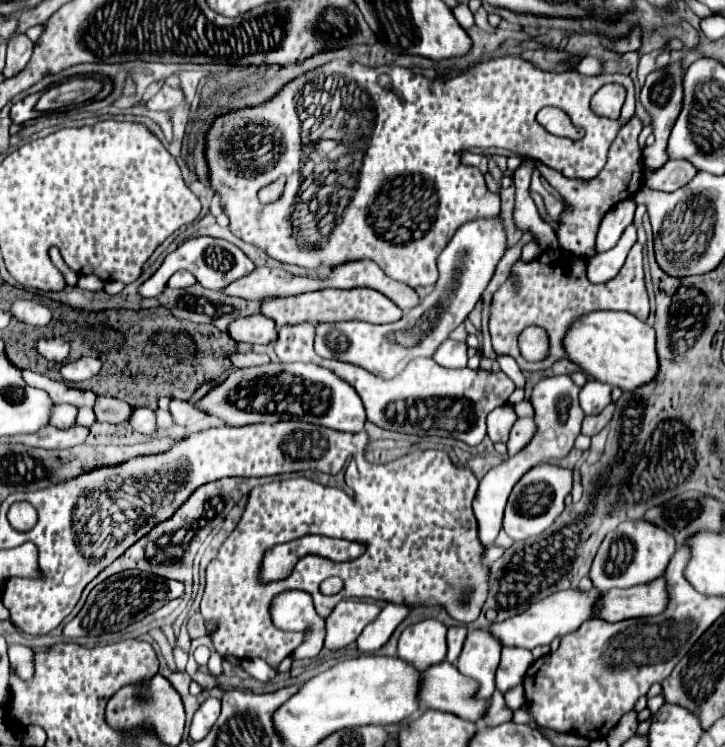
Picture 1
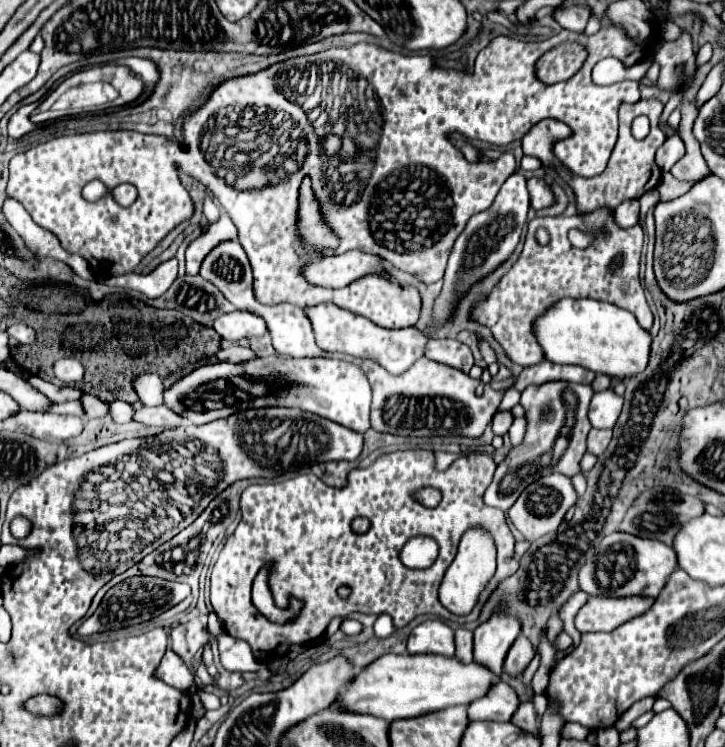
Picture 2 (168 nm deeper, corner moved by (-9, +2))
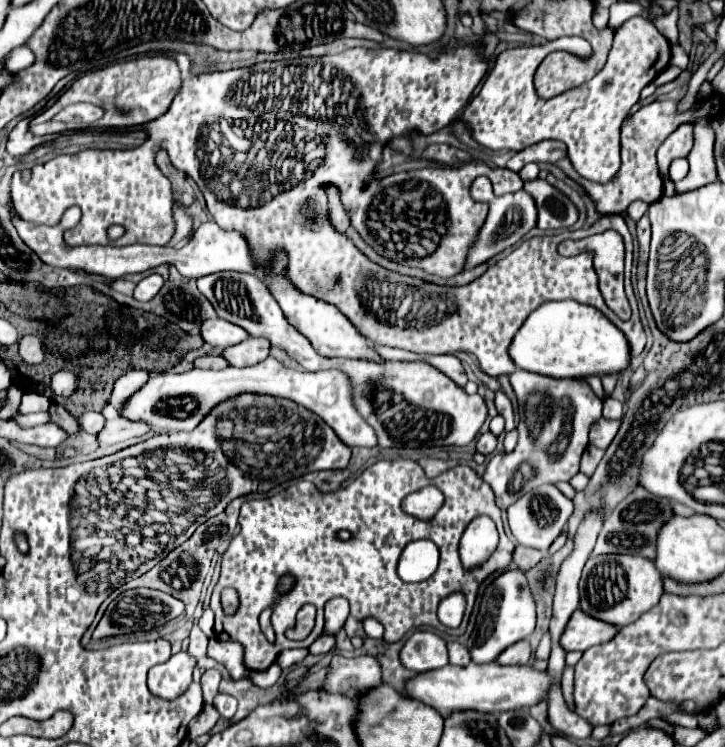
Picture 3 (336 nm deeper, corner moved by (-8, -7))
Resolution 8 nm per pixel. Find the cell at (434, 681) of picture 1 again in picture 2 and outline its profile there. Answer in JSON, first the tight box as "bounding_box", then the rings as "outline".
{"bounding_box":[469,680,519,722],"outline":[[[497,680],[489,694],[469,704],[469,718],[473,720],[493,720],[493,722],[511,722],[513,712],[517,710],[519,698],[515,690],[505,684],[503,680]]]}

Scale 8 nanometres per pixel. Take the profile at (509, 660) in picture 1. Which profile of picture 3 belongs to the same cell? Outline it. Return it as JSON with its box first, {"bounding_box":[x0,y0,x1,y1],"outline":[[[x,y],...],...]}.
{"bounding_box":[496,639,532,665],"outline":[[[524,639],[524,641],[504,649],[504,653],[496,661],[500,665],[526,665],[530,659],[530,653],[532,653],[532,647],[528,645],[528,639]]]}

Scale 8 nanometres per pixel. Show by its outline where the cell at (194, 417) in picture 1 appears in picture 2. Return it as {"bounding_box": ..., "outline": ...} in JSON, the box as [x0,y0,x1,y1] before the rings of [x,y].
{"bounding_box":[133,408,181,428],"outline":[[[143,408],[141,412],[137,410],[133,414],[133,420],[145,426],[163,426],[163,428],[173,428],[179,424],[181,416],[171,412],[169,408]]]}

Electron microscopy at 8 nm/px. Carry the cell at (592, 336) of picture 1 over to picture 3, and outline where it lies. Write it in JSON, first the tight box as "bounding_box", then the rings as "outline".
{"bounding_box":[510,301,632,379],"outline":[[[548,301],[532,311],[516,333],[510,353],[520,369],[556,379],[618,375],[632,359],[626,335],[596,307],[578,301]]]}

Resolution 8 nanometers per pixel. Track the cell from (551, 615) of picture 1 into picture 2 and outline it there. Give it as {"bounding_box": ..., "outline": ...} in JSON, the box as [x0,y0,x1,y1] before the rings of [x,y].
{"bounding_box":[539,634,555,667],"outline":[[[543,634],[541,644],[539,644],[539,654],[541,654],[541,664],[550,667],[555,656],[555,648],[547,642],[545,634]]]}

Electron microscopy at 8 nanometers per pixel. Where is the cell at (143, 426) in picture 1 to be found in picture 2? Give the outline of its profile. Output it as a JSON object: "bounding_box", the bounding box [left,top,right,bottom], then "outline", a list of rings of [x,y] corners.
{"bounding_box":[109,402,133,424],"outline":[[[109,402],[109,414],[115,422],[127,424],[127,422],[131,422],[133,408],[127,402]]]}

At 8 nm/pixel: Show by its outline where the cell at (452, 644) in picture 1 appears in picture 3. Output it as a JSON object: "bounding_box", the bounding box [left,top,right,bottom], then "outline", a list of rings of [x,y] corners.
{"bounding_box":[448,641,472,665],"outline":[[[456,641],[448,643],[448,655],[450,655],[450,663],[452,665],[468,665],[472,661],[468,649],[464,645],[456,643]]]}

